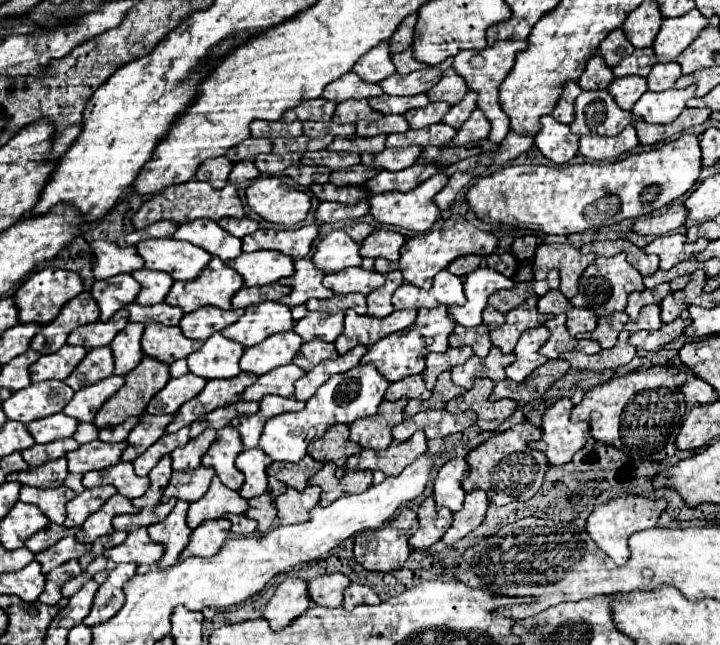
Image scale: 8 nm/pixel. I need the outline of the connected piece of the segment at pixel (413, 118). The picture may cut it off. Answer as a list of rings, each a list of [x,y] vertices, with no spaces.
[[[429,103],[423,109],[411,109],[411,111],[403,113],[403,117],[407,119],[411,129],[423,129],[433,123],[439,123],[443,119],[443,115],[449,111],[449,107],[451,105],[447,105],[447,103]]]

